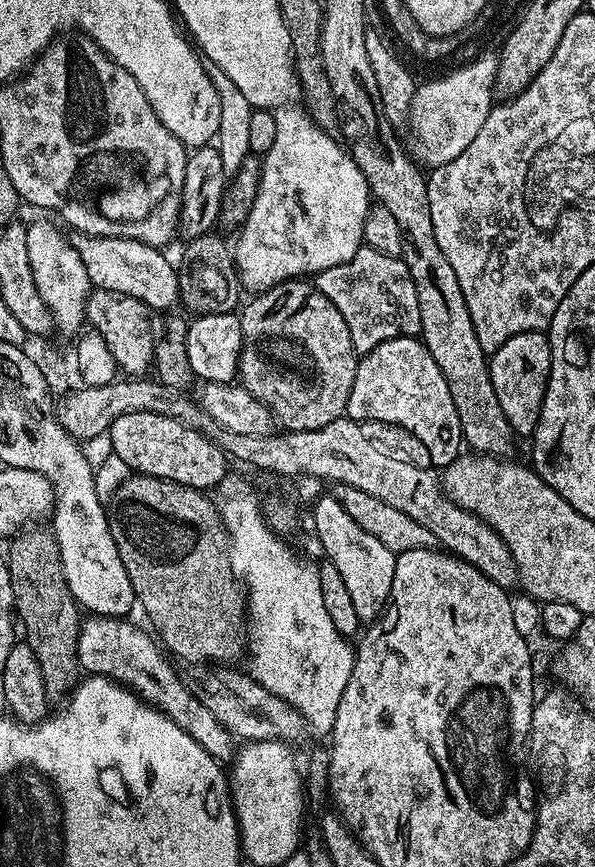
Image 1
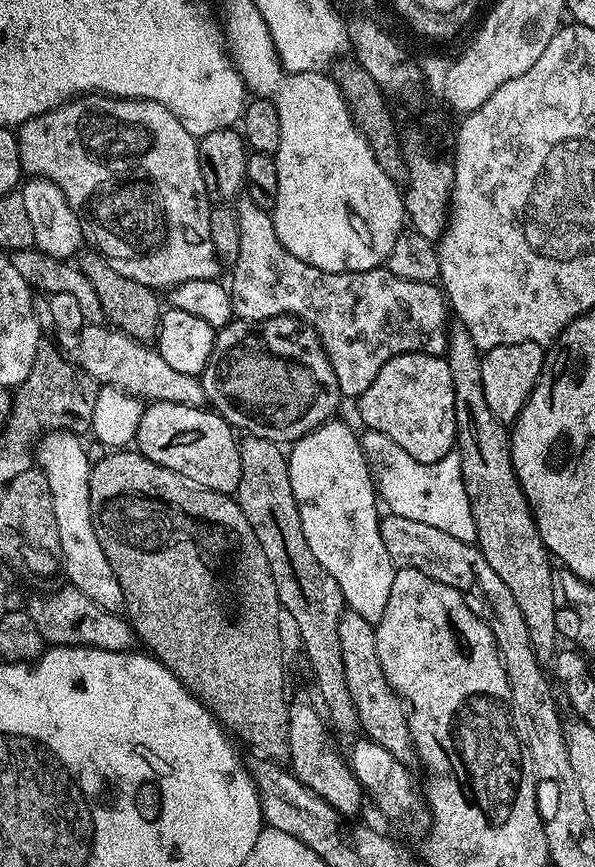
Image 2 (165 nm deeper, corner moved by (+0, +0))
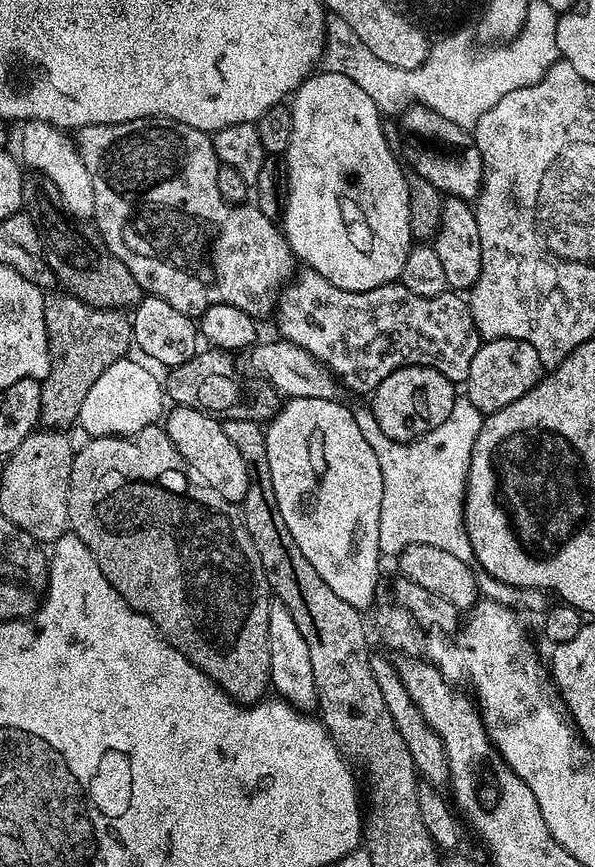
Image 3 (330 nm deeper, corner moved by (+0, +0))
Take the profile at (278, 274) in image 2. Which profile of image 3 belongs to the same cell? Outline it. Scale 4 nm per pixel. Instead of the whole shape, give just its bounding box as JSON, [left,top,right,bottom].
[274,270,482,394]

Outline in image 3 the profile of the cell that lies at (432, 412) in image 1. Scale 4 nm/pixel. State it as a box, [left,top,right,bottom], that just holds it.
[370,364,458,440]

